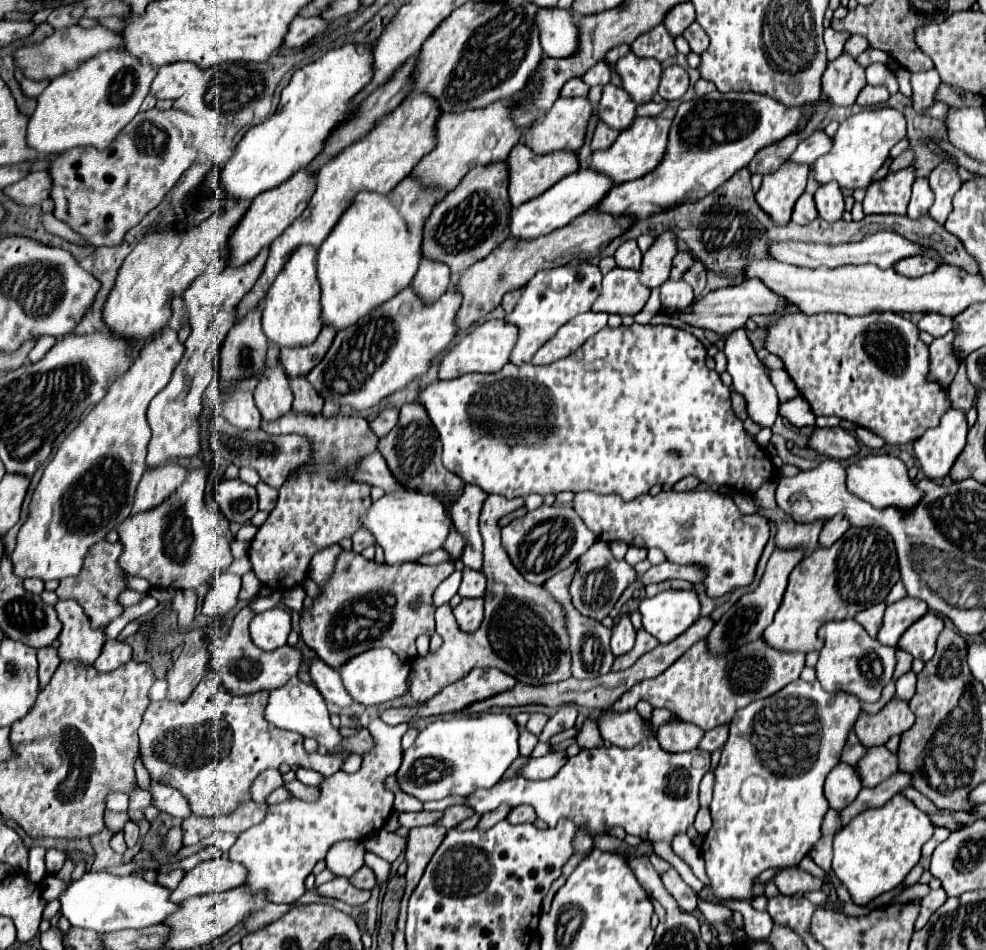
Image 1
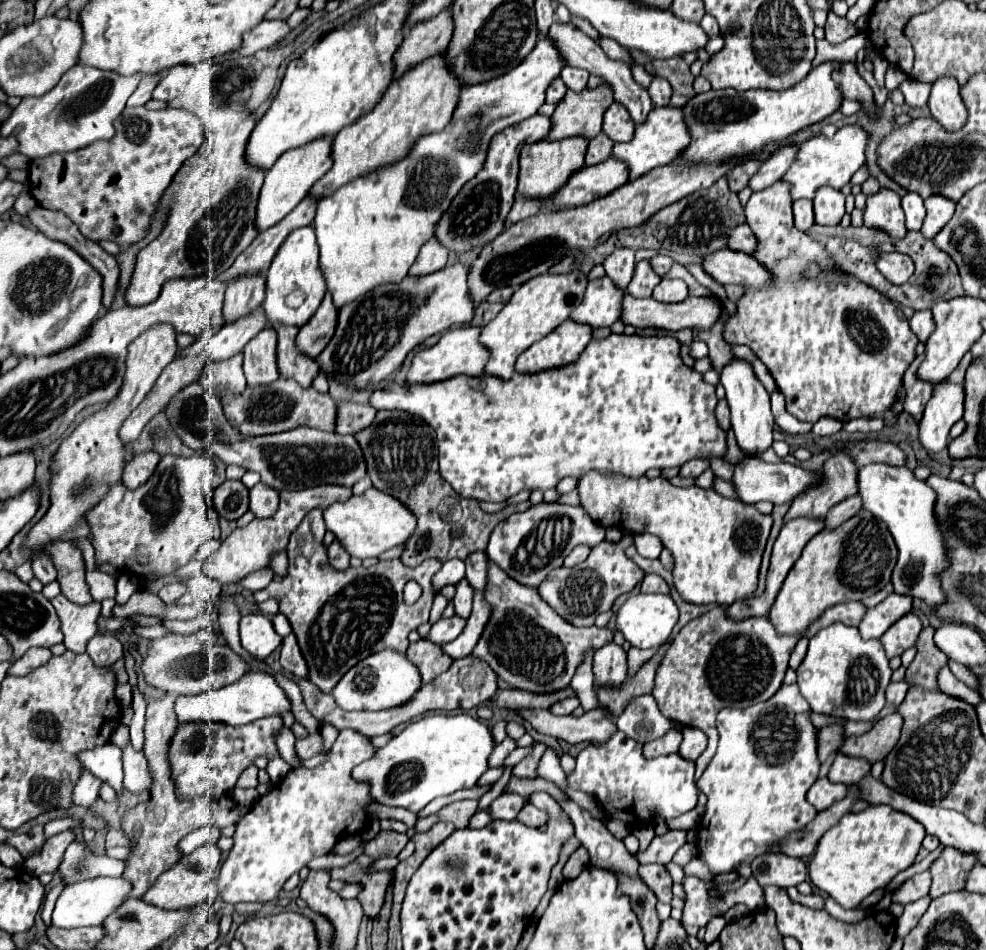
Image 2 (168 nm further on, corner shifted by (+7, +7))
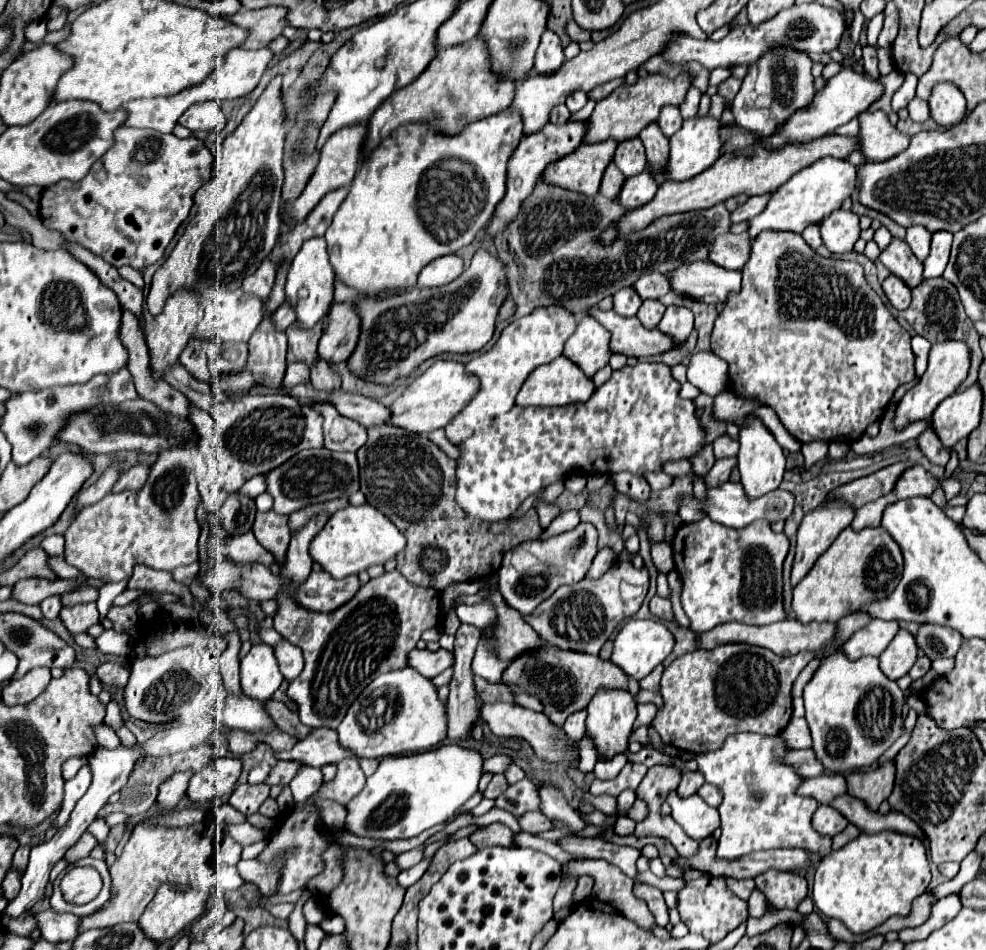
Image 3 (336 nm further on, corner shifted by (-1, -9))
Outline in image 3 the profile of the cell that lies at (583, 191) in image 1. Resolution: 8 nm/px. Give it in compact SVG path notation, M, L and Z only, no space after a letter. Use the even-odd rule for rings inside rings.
M641 172L639 176L631 176L631 180L625 180L623 188L619 190L619 196L615 198L617 204L621 204L623 208L637 208L647 204L655 192L657 192L659 184L651 178L651 174Z

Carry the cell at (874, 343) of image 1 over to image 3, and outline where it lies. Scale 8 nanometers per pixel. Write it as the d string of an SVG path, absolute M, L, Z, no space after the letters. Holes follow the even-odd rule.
M763 232L763 236L757 236L753 240L751 258L745 264L745 268L741 270L745 274L745 290L741 294L731 294L731 298L727 298L729 306L725 306L725 310L715 320L715 328L711 334L711 350L713 350L713 354L727 360L727 364L729 364L729 388L741 396L755 396L765 406L771 406L777 412L777 416L781 418L783 426L803 444L815 442L815 440L823 440L823 442L859 440L863 436L863 432L867 430L867 426L881 420L895 390L901 384L907 384L909 380L915 378L915 354L911 352L911 336L893 318L893 314L887 310L883 300L873 292L873 288L865 282L865 276L861 270L863 268L857 262L845 262L845 260L833 260L833 258L819 256L815 250L805 246L801 236L795 232Z

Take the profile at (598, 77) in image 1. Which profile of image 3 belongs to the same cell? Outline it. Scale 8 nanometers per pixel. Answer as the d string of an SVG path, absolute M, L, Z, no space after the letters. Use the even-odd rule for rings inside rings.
M577 90L577 92L573 92L569 98L567 98L567 108L571 110L571 112L577 112L577 110L581 110L585 104L587 104L587 92L581 92L581 90Z

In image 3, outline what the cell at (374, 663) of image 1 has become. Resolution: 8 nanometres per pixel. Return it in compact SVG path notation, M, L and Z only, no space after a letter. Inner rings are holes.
M407 666L385 672L363 688L361 696L357 696L347 710L337 732L339 742L345 748L353 748L359 758L415 754L435 748L447 736L447 710L437 698L433 682Z

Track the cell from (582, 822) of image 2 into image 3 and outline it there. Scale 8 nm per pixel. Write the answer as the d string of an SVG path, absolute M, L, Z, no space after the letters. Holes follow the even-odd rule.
M545 784L539 788L539 794L541 794L541 812L553 822L555 828L569 828L575 834L581 834L585 830L587 824L583 822L583 818L567 804L567 800L557 788Z

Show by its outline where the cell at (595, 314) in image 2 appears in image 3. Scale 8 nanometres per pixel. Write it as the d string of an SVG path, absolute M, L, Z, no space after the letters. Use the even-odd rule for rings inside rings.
M583 314L577 330L567 340L563 354L587 372L589 378L611 358L609 332L589 314Z

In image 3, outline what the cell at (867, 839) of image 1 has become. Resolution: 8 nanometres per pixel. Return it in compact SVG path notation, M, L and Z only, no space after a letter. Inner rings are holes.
M879 832L879 834L859 834L855 840L847 842L843 848L829 852L815 870L815 882L813 882L813 902L817 910L827 918L841 920L853 934L863 934L879 924L883 924L889 916L901 914L907 916L911 902L925 892L927 884L931 880L929 860L925 846L919 838L899 834L899 832Z

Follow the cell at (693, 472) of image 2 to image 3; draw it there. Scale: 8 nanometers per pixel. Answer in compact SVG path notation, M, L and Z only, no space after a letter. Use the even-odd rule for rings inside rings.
M723 458L723 460L717 460L715 466L709 470L709 474L705 476L705 486L707 488L715 488L723 482L729 480L729 474L731 474L731 468L737 464L735 458Z

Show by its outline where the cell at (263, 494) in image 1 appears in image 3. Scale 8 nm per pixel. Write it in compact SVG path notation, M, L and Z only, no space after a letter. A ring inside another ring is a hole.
M275 510L257 512L253 534L261 542L261 546L275 556L277 564L281 564L291 540L291 534L287 528L287 516L281 516Z

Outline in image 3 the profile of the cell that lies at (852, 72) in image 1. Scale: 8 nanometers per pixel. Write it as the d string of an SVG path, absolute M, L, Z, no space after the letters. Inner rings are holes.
M865 110L857 116L857 120L859 120L861 152L869 160L873 160L873 162L889 160L909 146L909 136L901 134L897 128L893 128L889 124L885 112Z

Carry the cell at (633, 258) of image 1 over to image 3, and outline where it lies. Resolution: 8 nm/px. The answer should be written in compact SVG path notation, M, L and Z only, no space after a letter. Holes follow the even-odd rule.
M627 286L627 288L621 288L619 292L615 292L613 310L621 316L633 316L633 314L637 314L641 302L643 300L639 300L639 294L635 292L635 288Z

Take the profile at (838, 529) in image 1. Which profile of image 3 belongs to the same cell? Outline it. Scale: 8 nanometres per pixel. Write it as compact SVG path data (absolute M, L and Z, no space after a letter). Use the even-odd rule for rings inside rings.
M893 492L883 496L883 498L879 498L879 500L875 500L875 502L871 502L871 504L865 504L865 506L857 508L855 510L855 518L851 522L851 528L863 530L867 526L879 526L881 514L883 514L883 510L885 510L885 506L889 502L895 502L895 494Z

